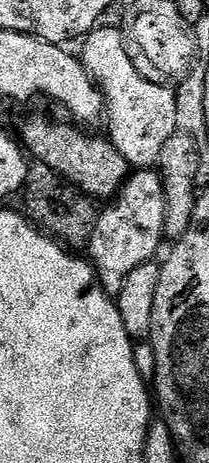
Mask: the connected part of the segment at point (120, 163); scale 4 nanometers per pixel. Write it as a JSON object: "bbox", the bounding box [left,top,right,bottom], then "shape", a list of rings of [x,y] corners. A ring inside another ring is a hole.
{"bbox":[21,116,129,202],"shape":[[[39,116],[36,120],[27,120],[23,124],[23,138],[21,144],[24,149],[32,157],[36,156],[41,163],[44,164],[44,169],[50,170],[54,175],[61,176],[69,183],[74,184],[86,194],[99,202],[107,202],[118,196],[120,188],[127,181],[129,175],[129,165],[127,159],[122,156],[112,146],[110,139],[99,136],[86,136],[82,127],[76,126],[74,123],[62,124],[59,120],[46,120],[45,117]]]}

